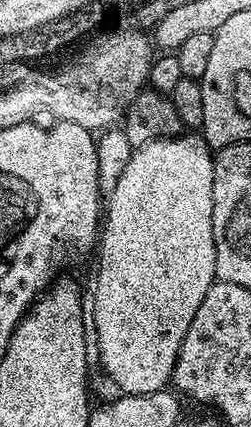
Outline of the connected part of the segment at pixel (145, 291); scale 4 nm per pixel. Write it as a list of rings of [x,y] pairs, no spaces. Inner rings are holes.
[[[184,132],[178,138],[158,138],[152,142],[146,142],[144,146],[138,147],[132,153],[129,164],[125,164],[125,170],[121,172],[121,178],[117,180],[117,188],[113,188],[113,192],[105,202],[105,217],[101,222],[101,237],[97,242],[97,254],[99,250],[99,271],[95,274],[95,299],[90,299],[89,314],[95,317],[95,326],[93,322],[93,338],[99,341],[99,362],[103,365],[103,370],[109,377],[115,381],[115,386],[119,392],[123,394],[147,394],[155,393],[164,389],[171,382],[171,373],[175,367],[175,361],[179,355],[181,348],[181,340],[185,340],[185,332],[189,332],[189,324],[193,324],[193,316],[197,316],[197,308],[201,308],[201,300],[205,300],[205,292],[209,292],[209,288],[216,282],[215,277],[215,245],[213,244],[213,188],[211,187],[211,172],[213,169],[213,154],[202,137],[195,132]]]

